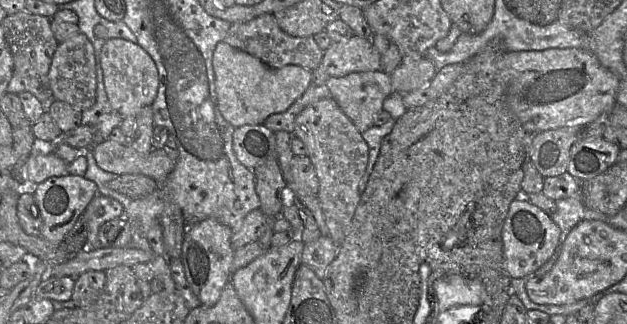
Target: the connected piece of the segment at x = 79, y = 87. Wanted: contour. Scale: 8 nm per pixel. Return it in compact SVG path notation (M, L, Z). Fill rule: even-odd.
M80 32L58 44L48 77L55 101L67 102L81 112L93 106L97 89L95 54L92 43L83 33Z

